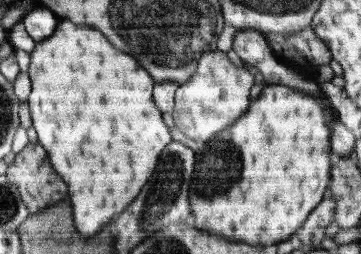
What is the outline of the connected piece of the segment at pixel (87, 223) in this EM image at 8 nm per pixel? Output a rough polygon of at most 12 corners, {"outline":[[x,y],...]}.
{"outline":[[61,19],[29,54],[38,142],[100,236],[170,129],[154,81]]}

